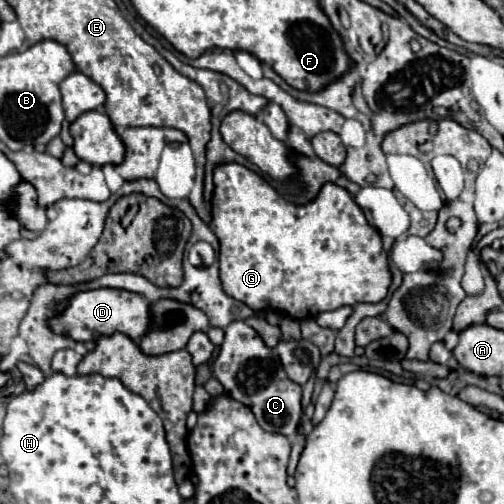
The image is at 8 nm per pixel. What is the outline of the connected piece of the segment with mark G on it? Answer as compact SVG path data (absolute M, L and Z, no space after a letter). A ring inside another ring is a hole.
M237 163L217 167L213 181L213 231L221 243L221 281L229 297L255 311L279 311L295 319L315 317L343 305L357 305L363 301L379 303L385 299L391 285L391 273L387 253L381 247L381 235L367 223L361 207L357 207L355 199L345 189L327 183L313 203L295 207L279 197L263 177Z

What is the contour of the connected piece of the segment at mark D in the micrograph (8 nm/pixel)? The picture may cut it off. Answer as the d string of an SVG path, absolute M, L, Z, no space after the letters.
M91 289L79 291L69 297L67 307L49 317L49 329L59 335L67 335L73 341L95 341L99 335L111 335L115 331L129 335L131 339L139 339L145 335L149 327L149 301L143 295L125 291L125 289Z

